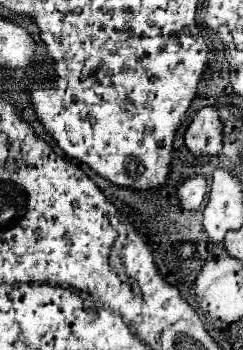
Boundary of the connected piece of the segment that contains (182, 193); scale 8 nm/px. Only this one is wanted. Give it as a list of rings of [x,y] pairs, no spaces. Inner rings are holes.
[[[193,174],[187,178],[181,178],[181,182],[175,186],[175,196],[181,204],[181,208],[199,208],[205,198],[205,176]]]

